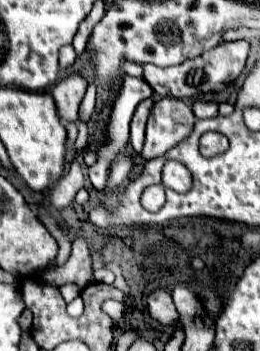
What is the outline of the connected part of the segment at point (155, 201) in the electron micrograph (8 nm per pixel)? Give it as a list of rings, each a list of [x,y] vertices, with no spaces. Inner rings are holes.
[[[157,184],[144,190],[141,196],[141,203],[146,210],[156,212],[164,205],[165,199],[164,187]]]

